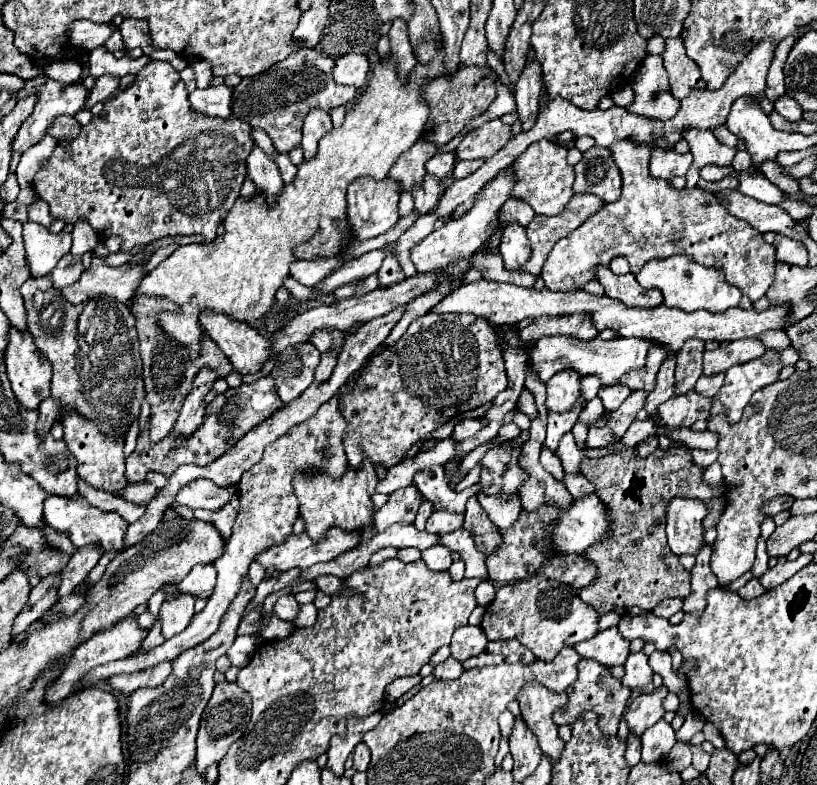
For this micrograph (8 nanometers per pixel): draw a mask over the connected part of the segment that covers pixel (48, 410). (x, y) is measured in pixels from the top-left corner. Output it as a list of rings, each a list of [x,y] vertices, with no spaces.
[[[47,398],[39,404],[39,422],[37,422],[37,432],[39,436],[45,436],[49,434],[53,422],[57,420],[57,412],[59,410],[59,402],[53,400],[53,398]]]

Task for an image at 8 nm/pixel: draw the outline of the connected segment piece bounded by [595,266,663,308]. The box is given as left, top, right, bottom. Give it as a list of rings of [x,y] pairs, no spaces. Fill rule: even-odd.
[[[597,266],[595,268],[595,278],[603,286],[605,296],[621,300],[629,308],[655,308],[663,304],[663,296],[659,290],[645,290],[637,284],[633,274],[623,274],[617,276],[613,274],[607,266]]]

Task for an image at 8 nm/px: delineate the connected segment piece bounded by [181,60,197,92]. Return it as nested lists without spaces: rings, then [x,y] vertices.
[[[189,60],[189,66],[181,72],[181,80],[187,84],[187,90],[189,90],[189,92],[193,92],[193,90],[197,88],[197,84],[195,84],[195,82],[197,82],[197,80],[195,80],[195,70],[193,70],[193,66],[191,66],[193,62],[195,62],[195,60]]]

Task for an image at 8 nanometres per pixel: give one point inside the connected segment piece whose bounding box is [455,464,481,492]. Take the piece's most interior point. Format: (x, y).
(472, 478)

